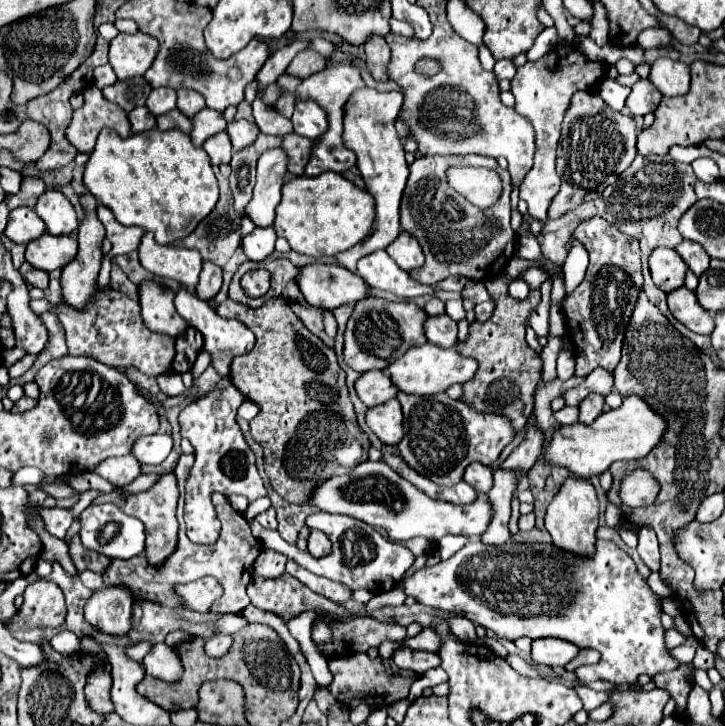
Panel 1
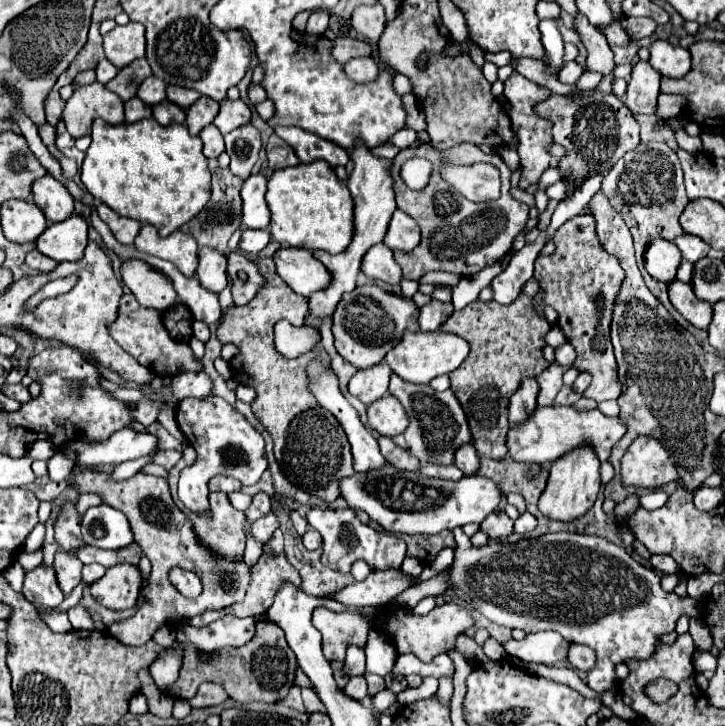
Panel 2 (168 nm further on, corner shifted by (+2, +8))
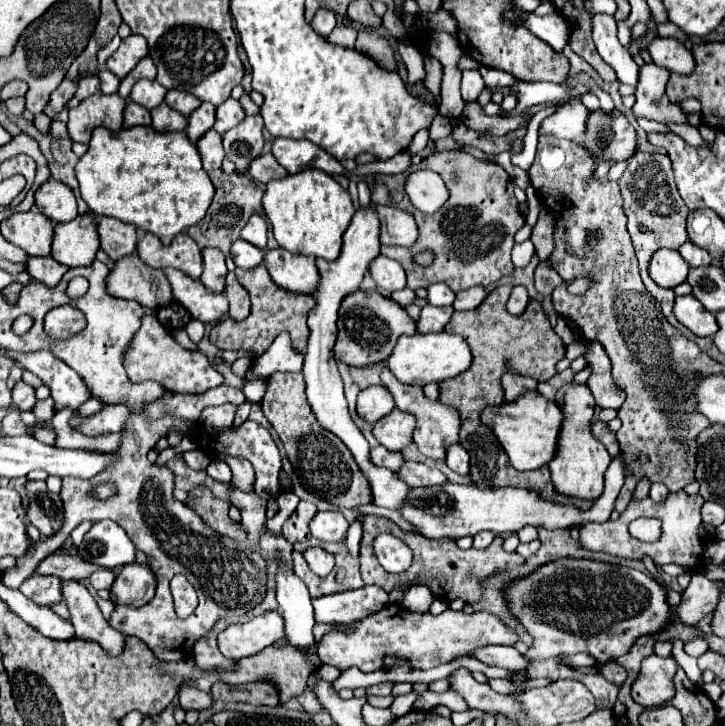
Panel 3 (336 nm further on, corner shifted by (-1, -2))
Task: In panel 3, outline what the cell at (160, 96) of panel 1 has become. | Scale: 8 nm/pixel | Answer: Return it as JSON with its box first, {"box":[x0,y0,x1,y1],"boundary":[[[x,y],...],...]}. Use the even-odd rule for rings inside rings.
{"box":[130,78,166,110],"boundary":[[[146,78],[136,82],[136,86],[130,92],[130,100],[140,104],[140,106],[144,106],[144,108],[148,108],[148,110],[152,110],[158,104],[162,104],[164,96],[166,96],[166,88],[160,86],[160,82],[146,80]]]}

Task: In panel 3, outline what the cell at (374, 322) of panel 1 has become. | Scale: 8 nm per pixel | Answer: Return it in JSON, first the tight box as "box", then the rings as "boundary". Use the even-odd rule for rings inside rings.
{"box":[334,290,416,366],"boundary":[[[358,290],[344,298],[338,314],[338,340],[334,346],[336,360],[348,366],[370,366],[386,360],[392,354],[396,340],[402,334],[414,334],[416,322],[406,310],[390,298],[384,298],[376,290]]]}

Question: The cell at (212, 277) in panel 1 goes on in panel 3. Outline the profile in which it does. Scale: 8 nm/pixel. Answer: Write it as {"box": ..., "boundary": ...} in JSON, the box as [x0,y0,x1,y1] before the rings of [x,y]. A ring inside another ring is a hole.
{"box":[200,248,226,292],"boundary":[[[204,248],[204,272],[200,276],[200,282],[212,290],[212,292],[222,292],[224,282],[226,282],[226,256],[216,250],[216,248]]]}

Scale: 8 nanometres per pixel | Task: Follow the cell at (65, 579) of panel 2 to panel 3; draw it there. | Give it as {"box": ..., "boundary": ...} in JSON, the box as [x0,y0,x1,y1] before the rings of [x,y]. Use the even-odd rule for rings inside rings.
{"box":[62,580,124,656],"boundary":[[[70,580],[64,582],[62,594],[70,610],[70,620],[76,628],[76,636],[98,642],[108,656],[120,656],[120,652],[124,650],[124,636],[106,622],[86,586]]]}

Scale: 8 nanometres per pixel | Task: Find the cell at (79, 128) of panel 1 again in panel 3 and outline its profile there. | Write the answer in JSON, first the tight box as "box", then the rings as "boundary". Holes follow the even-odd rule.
{"box":[68,92,126,142],"boundary":[[[96,92],[82,100],[76,108],[70,108],[68,134],[74,142],[90,142],[90,132],[96,126],[106,126],[110,130],[122,128],[122,112],[126,102],[118,94]]]}

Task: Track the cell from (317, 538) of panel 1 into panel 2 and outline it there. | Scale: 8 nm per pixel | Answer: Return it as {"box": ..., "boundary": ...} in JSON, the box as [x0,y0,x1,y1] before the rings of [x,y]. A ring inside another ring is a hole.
{"box":[303,528,321,550],"boundary":[[[309,528],[305,534],[303,534],[303,546],[307,550],[317,550],[321,546],[321,534],[313,528]]]}

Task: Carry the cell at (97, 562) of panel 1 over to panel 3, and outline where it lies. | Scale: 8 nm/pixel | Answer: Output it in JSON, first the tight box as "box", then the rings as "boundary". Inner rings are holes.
{"box":[24,480,64,536],"boundary":[[[28,480],[24,488],[28,496],[28,506],[26,506],[28,520],[40,530],[42,536],[50,536],[56,530],[60,530],[64,522],[64,510],[62,510],[60,496],[50,492],[46,488],[46,482],[40,482],[40,480],[36,482]]]}

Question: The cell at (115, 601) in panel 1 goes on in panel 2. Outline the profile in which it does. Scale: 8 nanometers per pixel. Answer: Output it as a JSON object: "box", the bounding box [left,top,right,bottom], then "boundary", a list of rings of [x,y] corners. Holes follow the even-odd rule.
{"box":[89,564,141,610],"boundary":[[[117,564],[103,578],[89,586],[91,596],[99,606],[109,610],[125,610],[137,604],[141,590],[141,572],[137,566]]]}

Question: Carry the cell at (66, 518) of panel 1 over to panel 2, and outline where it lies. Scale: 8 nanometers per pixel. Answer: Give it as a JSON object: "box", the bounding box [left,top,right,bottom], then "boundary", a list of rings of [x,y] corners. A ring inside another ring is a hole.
{"box":[23,524,45,552],"boundary":[[[37,524],[37,526],[33,528],[33,532],[27,536],[23,548],[25,548],[27,552],[35,552],[35,550],[39,550],[39,548],[43,546],[43,540],[45,540],[45,524]]]}

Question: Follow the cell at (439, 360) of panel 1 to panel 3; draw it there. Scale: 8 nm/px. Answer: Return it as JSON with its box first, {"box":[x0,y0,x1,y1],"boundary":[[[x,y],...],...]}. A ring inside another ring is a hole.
{"box":[388,332,472,386],"boundary":[[[416,332],[412,336],[400,336],[388,358],[388,368],[400,382],[418,384],[418,386],[454,378],[460,372],[468,370],[470,364],[472,364],[472,354],[464,338],[460,338],[458,334],[448,334],[448,332],[438,332],[438,334]]]}

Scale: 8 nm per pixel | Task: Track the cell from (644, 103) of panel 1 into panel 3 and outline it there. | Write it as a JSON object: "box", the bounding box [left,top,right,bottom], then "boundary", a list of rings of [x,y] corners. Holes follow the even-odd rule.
{"box":[632,64,686,122],"boundary":[[[644,64],[640,68],[640,80],[636,86],[636,104],[632,108],[634,116],[644,116],[656,122],[686,122],[684,112],[672,104],[666,96],[666,82],[670,78],[670,70],[662,66]]]}

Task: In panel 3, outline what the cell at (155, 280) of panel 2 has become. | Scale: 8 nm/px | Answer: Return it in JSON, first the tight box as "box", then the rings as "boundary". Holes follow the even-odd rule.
{"box":[106,252,172,310],"boundary":[[[136,252],[116,260],[106,278],[106,288],[110,296],[136,300],[148,310],[166,306],[172,300],[170,282],[164,272],[144,264]]]}

